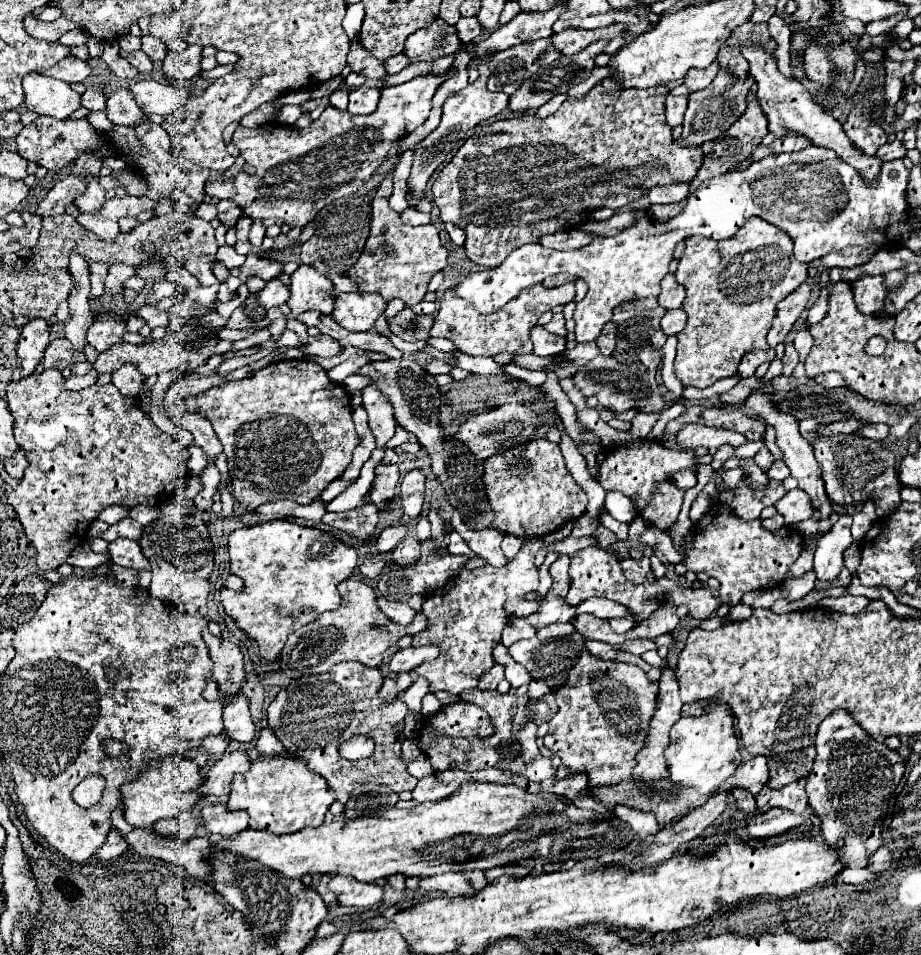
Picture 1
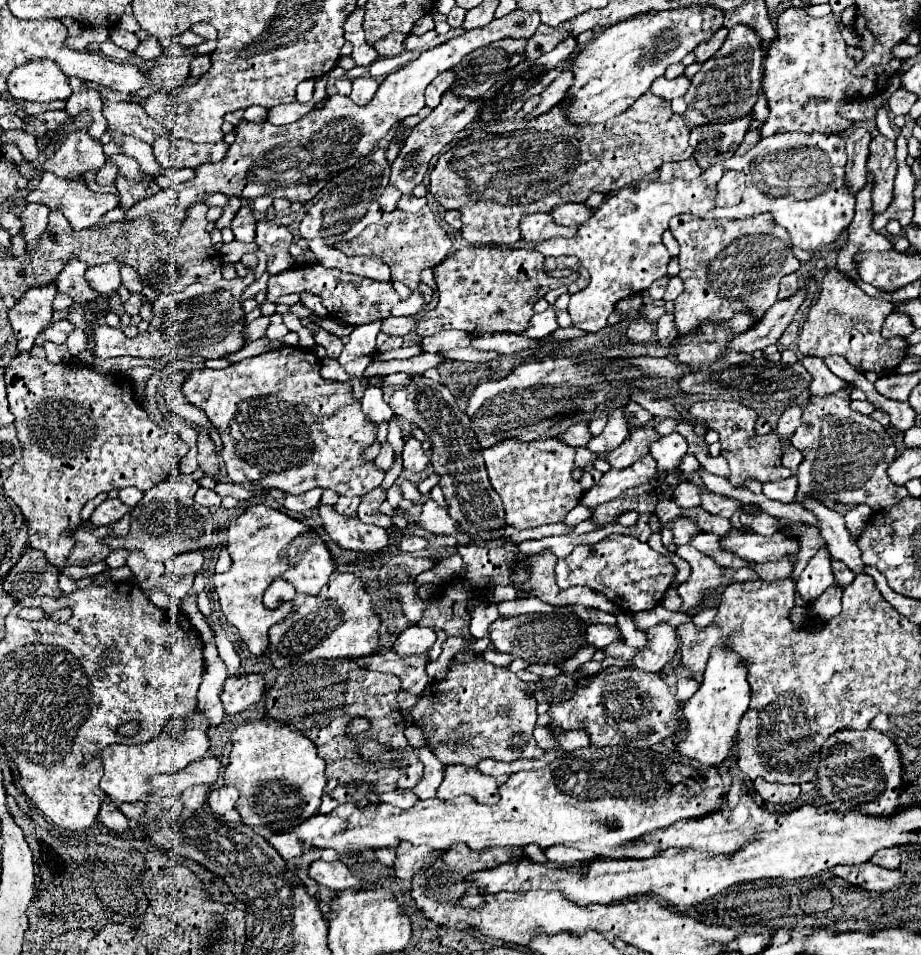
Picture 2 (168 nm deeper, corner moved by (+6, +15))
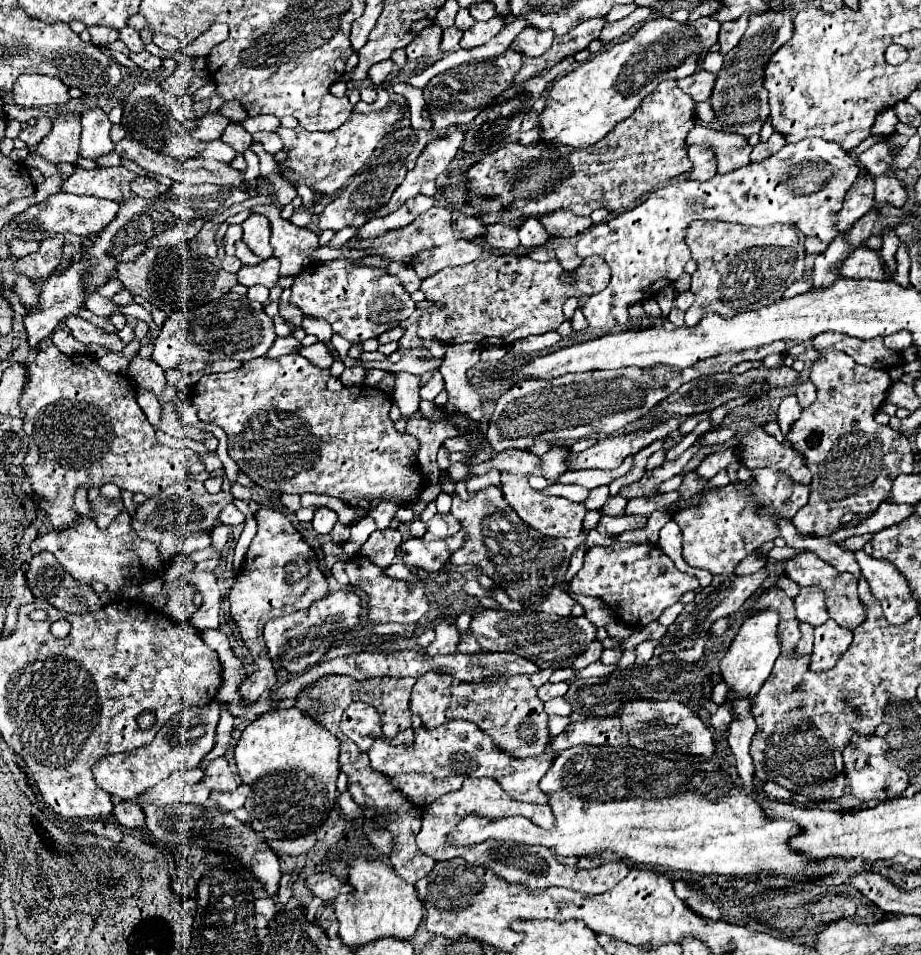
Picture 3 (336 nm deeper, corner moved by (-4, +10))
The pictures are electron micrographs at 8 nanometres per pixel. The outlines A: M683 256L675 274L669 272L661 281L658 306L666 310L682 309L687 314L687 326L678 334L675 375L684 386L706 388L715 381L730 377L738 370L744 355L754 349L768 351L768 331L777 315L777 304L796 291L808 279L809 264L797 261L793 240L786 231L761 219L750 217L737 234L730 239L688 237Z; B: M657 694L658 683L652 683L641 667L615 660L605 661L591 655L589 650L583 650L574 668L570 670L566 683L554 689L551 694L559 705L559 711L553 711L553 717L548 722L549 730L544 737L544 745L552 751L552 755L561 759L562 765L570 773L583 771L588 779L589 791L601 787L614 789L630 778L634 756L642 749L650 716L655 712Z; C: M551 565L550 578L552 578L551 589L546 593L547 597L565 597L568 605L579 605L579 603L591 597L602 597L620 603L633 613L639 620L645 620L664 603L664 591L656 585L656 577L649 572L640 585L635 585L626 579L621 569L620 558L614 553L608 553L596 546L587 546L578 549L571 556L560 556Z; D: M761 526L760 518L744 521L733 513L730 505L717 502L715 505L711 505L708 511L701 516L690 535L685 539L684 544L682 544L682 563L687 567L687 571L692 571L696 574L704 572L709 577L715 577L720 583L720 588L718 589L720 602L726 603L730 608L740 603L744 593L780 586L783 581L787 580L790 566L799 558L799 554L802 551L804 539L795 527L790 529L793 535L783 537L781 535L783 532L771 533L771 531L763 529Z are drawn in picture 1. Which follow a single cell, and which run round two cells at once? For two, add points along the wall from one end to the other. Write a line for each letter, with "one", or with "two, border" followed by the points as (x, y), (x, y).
A: two, border (674, 274), (676, 280), (685, 289), (682, 307)
B: one
C: two, border (570, 556), (567, 570), (570, 577), (570, 585), (566, 596)
D: one

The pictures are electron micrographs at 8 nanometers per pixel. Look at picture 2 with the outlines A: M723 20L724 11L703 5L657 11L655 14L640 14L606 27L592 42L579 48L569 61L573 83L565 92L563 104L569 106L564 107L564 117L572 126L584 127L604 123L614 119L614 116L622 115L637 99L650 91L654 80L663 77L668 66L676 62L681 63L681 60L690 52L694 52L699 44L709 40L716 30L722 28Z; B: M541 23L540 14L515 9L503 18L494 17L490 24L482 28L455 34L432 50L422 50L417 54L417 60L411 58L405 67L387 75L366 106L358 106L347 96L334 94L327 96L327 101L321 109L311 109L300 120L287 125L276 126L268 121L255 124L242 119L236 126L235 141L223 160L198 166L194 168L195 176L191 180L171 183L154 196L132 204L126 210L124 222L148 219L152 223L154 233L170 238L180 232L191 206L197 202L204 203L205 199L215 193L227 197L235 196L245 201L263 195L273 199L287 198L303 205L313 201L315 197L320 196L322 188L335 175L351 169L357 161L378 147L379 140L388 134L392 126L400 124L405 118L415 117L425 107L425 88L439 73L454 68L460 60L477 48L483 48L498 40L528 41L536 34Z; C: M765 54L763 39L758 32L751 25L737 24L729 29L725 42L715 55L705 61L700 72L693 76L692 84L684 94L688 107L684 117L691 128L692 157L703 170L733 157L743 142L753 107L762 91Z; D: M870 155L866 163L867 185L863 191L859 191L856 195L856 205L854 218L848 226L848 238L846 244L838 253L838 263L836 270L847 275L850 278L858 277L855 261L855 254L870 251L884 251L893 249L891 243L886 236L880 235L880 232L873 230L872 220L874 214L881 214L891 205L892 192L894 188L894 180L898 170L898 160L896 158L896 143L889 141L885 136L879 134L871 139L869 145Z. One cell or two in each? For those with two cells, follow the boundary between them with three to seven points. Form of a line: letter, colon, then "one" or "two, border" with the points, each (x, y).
A: one
B: one
C: two, border (750, 116), (746, 115), (738, 119), (715, 124), (697, 125), (691, 128)
D: two, border (868, 173), (872, 179), (870, 196), (871, 208), (874, 213)

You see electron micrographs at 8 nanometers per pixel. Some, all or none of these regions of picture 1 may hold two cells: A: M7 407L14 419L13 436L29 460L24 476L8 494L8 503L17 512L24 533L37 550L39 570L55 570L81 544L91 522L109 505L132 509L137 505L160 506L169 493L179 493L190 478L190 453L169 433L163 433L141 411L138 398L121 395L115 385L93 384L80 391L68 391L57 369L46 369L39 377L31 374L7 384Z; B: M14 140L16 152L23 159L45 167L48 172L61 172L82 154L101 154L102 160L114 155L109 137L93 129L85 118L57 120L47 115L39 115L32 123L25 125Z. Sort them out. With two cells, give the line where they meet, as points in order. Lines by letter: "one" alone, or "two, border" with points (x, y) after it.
A: one
B: one

